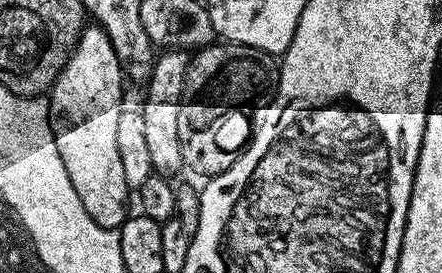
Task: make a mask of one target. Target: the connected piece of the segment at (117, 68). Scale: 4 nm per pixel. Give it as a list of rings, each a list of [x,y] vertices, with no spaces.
[[[89,24],[81,31],[72,56],[47,94],[49,127],[53,129],[59,160],[63,160],[63,168],[67,168],[67,176],[71,176],[71,185],[79,195],[79,200],[83,200],[87,216],[91,216],[95,224],[108,230],[115,230],[123,225],[127,217],[125,209],[129,206],[129,198],[131,202],[131,188],[127,184],[127,176],[123,176],[123,160],[119,157],[117,142],[119,116],[123,109],[121,78],[123,79],[123,67],[107,32],[99,25]]]

